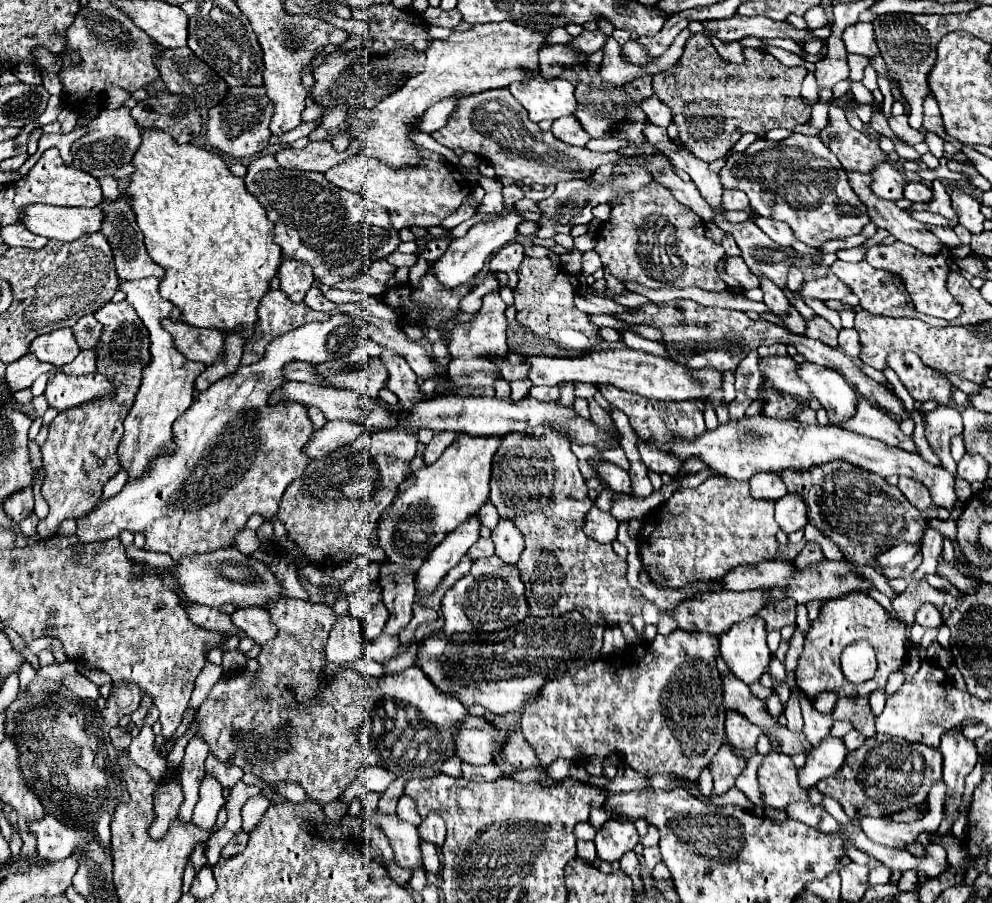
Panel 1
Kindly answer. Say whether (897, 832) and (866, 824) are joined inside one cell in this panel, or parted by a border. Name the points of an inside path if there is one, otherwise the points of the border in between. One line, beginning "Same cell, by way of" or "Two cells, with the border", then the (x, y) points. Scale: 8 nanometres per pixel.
Same cell, by way of (881, 830)

